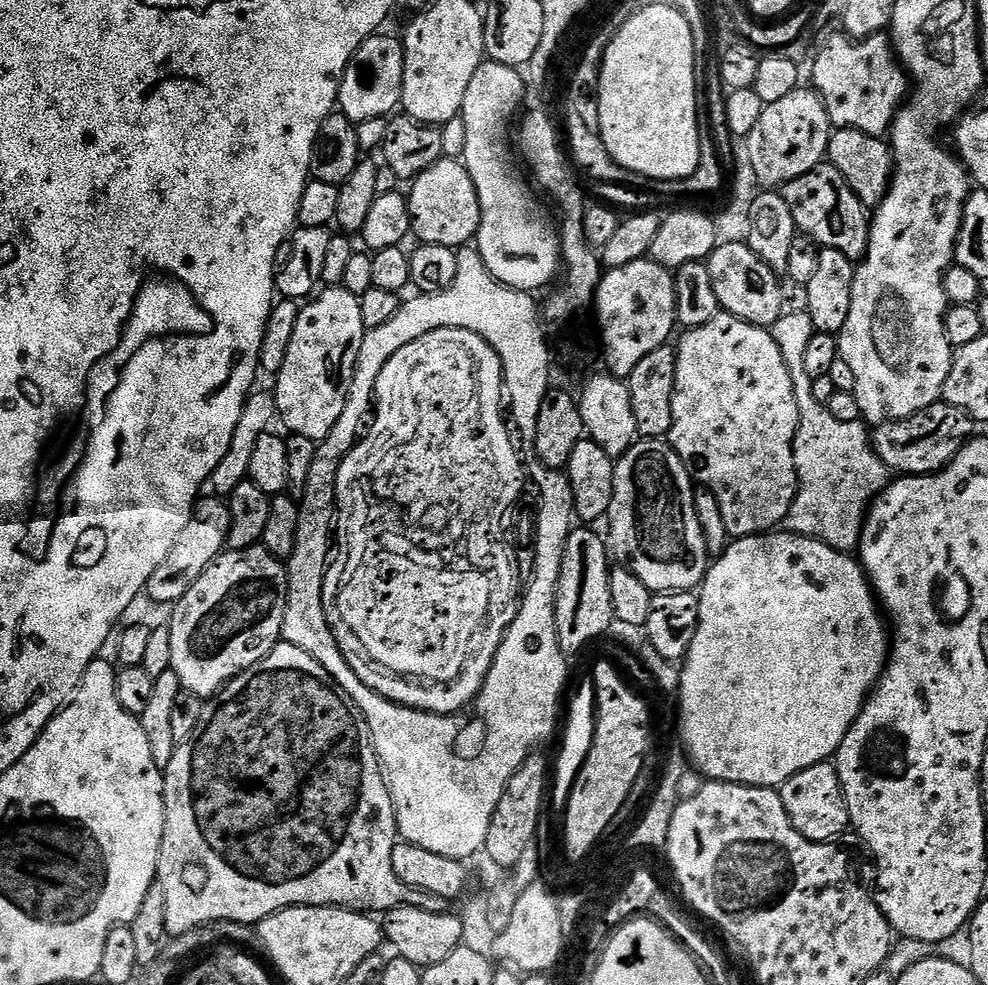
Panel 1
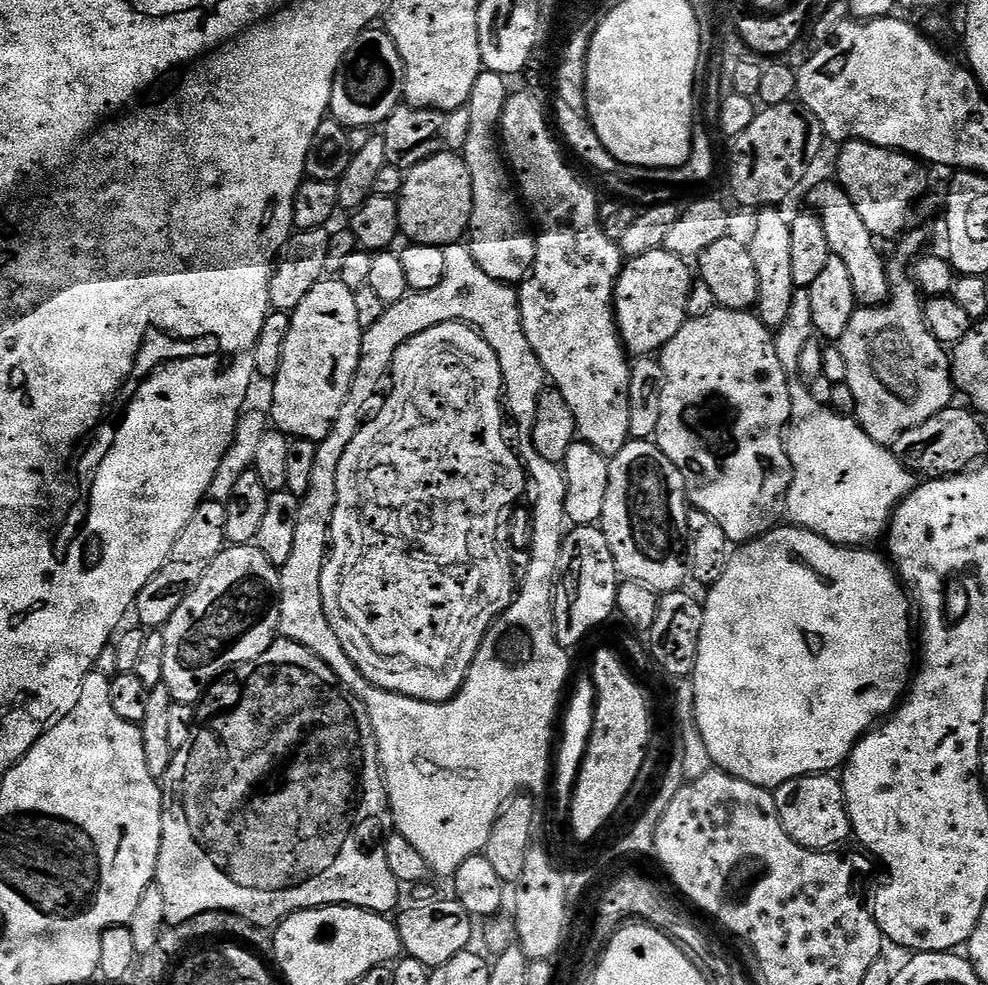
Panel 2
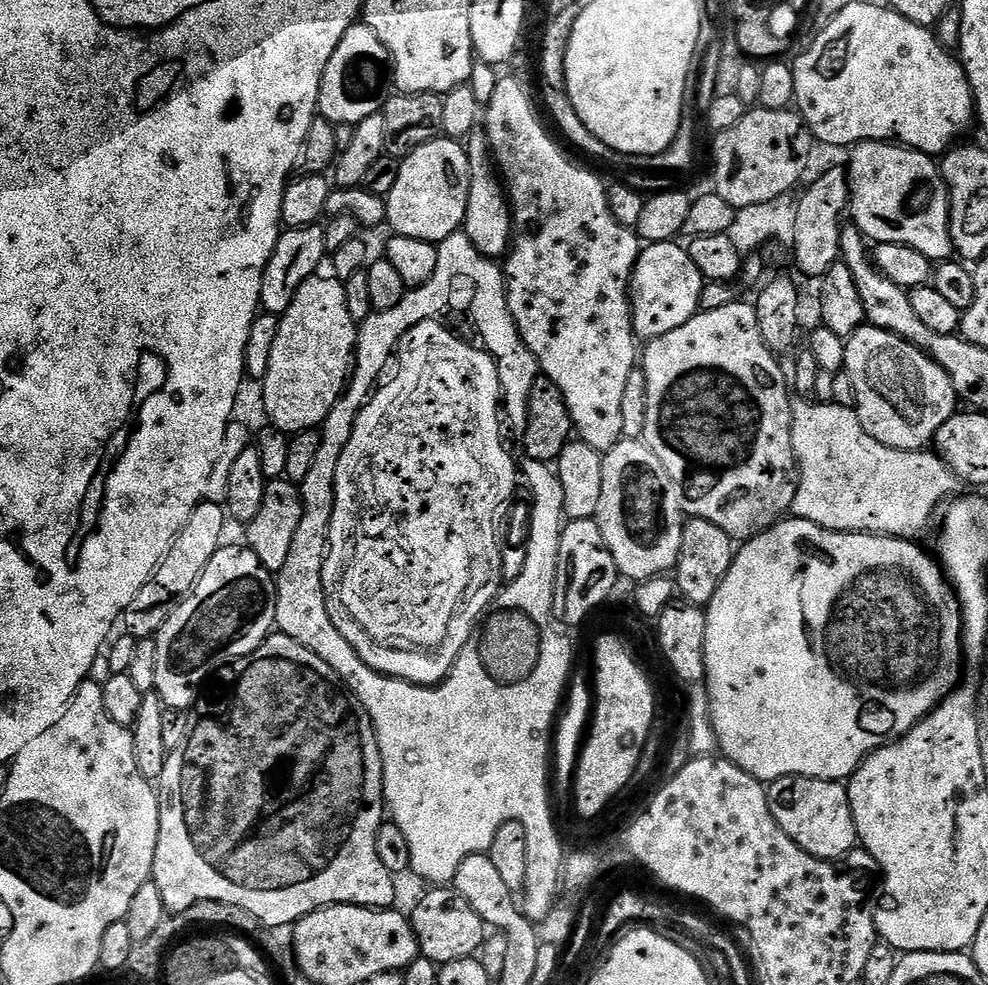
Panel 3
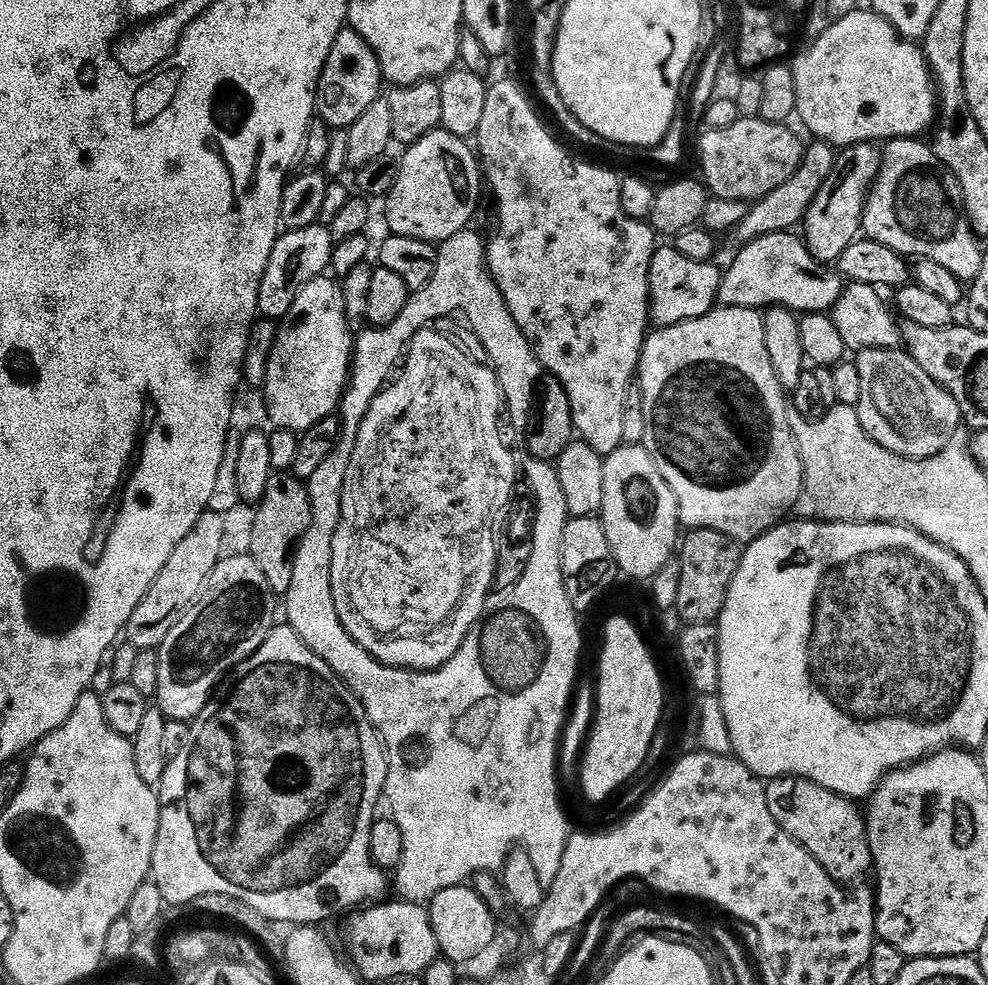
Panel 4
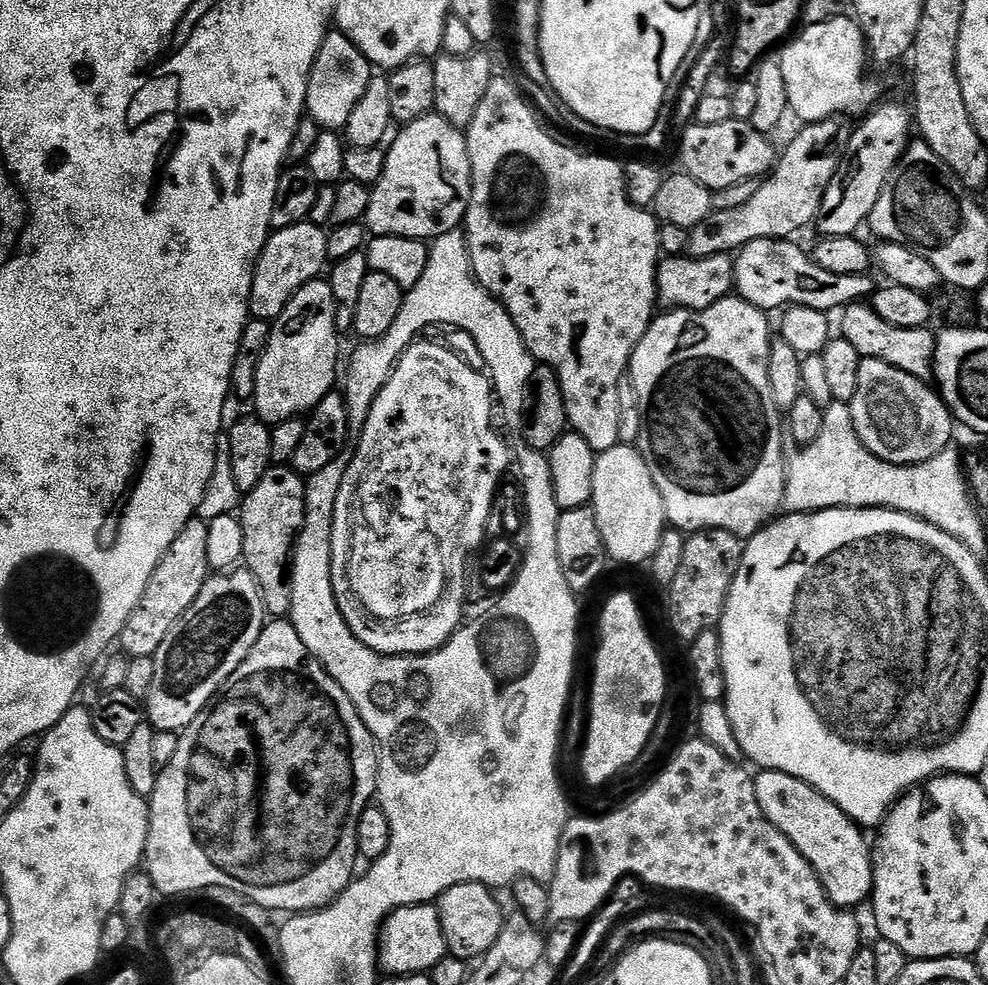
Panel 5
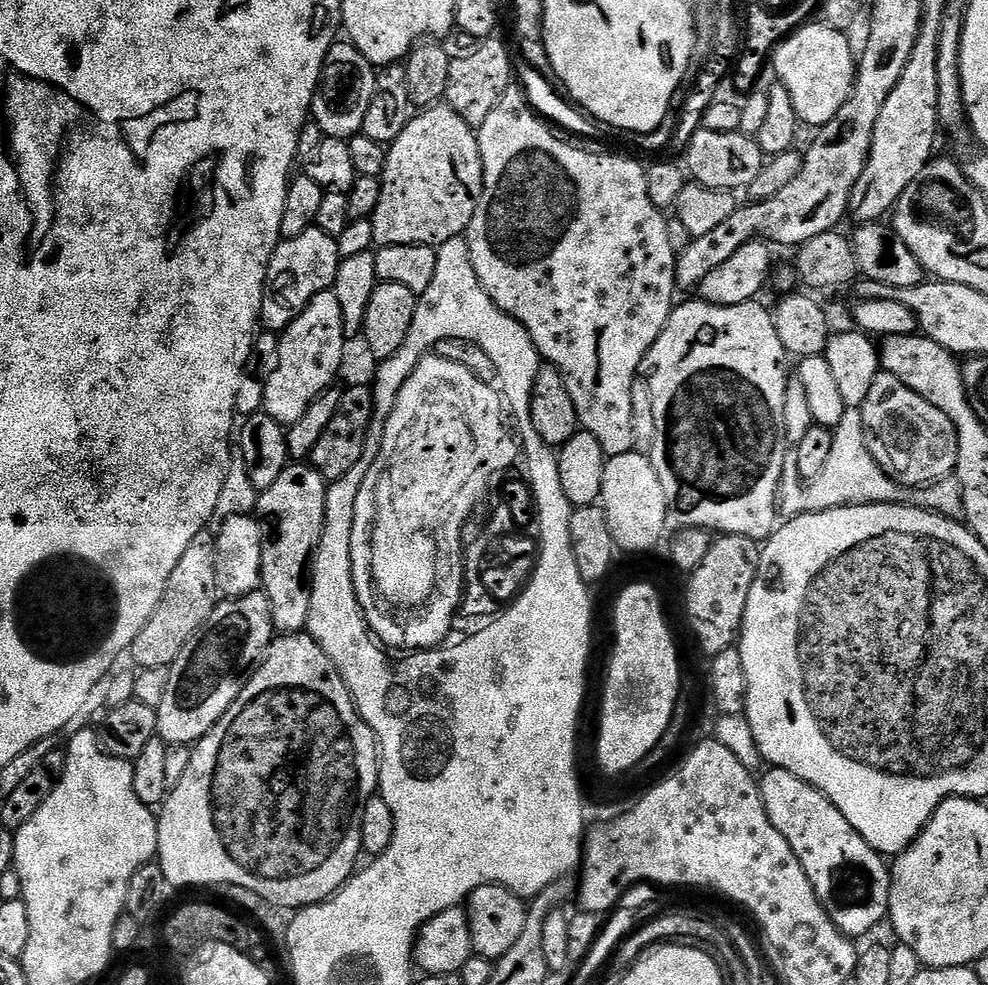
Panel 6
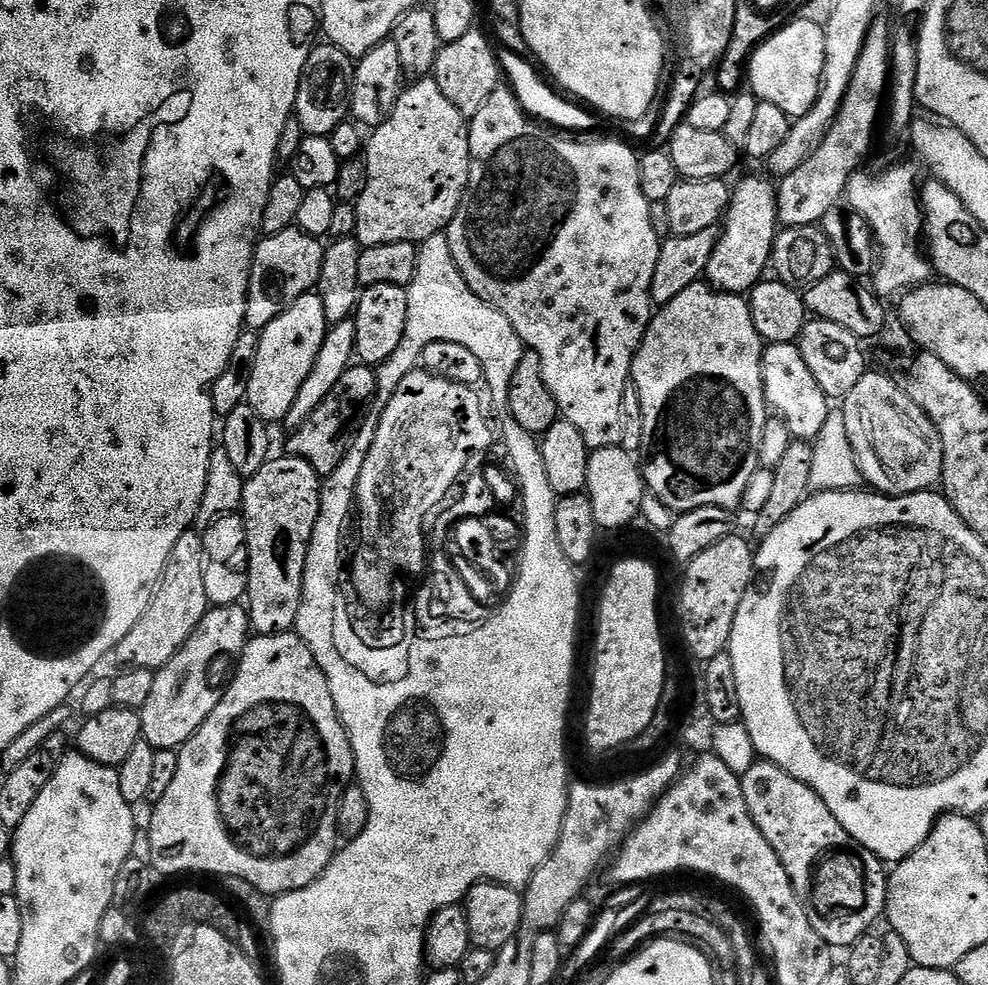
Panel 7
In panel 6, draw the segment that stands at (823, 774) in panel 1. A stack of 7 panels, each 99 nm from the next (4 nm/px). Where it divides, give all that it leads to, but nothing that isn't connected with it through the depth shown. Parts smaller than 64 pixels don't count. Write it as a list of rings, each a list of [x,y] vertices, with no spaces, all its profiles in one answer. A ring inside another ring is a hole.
[[[769,767],[767,771],[758,780],[766,814],[774,830],[790,842],[790,850],[802,862],[802,870],[806,870],[806,878],[828,916],[849,937],[870,931],[887,915],[891,877],[885,857],[875,852],[814,786],[781,768]]]

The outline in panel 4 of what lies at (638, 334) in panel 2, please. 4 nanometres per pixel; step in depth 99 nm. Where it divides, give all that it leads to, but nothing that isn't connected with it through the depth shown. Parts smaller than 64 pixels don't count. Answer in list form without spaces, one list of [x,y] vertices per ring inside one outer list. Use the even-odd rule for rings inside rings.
[[[657,247],[648,275],[648,319],[656,328],[669,328],[694,318],[702,318],[717,307],[721,269],[715,263],[694,261],[676,247]]]

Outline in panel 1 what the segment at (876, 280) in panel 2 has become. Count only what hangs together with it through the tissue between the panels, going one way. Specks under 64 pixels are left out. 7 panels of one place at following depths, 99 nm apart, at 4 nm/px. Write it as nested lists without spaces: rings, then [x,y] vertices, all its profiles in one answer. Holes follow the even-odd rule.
[[[819,164],[814,170],[802,174],[802,178],[794,178],[783,185],[782,195],[803,235],[815,240],[821,248],[833,248],[846,254],[854,262],[863,260],[868,252],[870,212],[833,164]]]

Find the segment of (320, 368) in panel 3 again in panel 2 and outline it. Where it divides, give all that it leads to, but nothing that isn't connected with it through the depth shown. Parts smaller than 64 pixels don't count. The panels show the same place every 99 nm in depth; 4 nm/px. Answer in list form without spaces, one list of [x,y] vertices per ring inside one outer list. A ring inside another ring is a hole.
[[[325,278],[317,282],[290,313],[290,330],[286,334],[282,362],[270,384],[271,423],[289,438],[324,440],[350,394],[364,337],[364,329],[358,326],[355,297],[355,291],[338,278]]]

